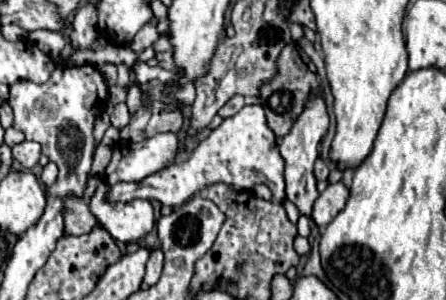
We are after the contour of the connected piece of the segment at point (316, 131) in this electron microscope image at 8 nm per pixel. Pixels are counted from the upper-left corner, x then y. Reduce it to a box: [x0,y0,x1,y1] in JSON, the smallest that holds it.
[279,97,329,217]

